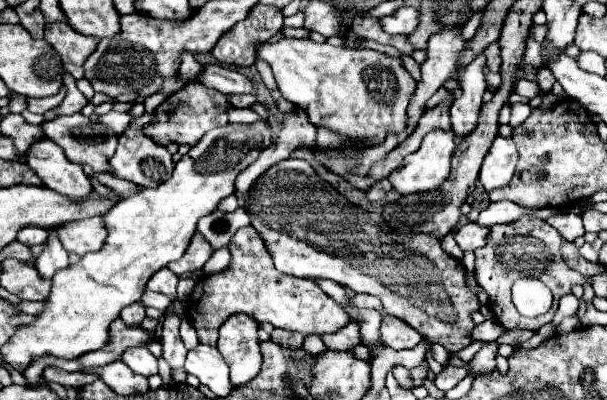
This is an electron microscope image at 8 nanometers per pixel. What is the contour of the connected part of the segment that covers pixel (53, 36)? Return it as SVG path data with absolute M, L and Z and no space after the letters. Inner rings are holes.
M67 22L47 24L45 40L61 56L65 70L77 80L83 78L83 62L95 50L95 46L99 42L97 38L87 38L83 34L75 34L75 30L71 30L71 26Z

